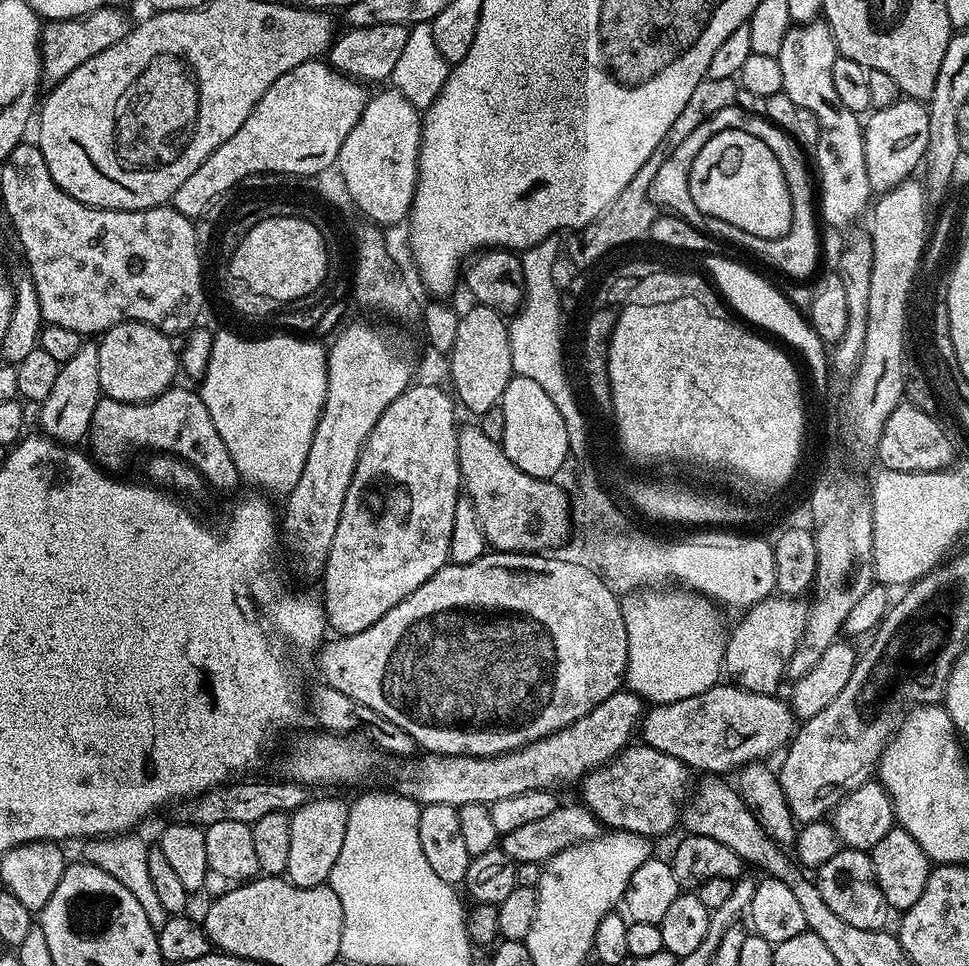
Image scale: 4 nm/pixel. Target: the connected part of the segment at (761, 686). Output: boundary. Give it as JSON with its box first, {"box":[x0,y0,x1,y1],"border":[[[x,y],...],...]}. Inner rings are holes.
{"box":[726,598,806,696],"border":[[[769,598],[755,605],[732,632],[726,644],[726,668],[736,675],[735,683],[745,692],[771,696],[780,679],[785,679],[788,663],[803,638],[806,612],[796,608],[792,598]]]}

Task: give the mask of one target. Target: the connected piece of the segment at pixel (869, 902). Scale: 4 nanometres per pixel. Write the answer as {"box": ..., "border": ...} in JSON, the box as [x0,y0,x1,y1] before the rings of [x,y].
{"box":[814,847,890,931],"border":[[[841,847],[839,852],[818,869],[814,876],[816,889],[820,891],[822,902],[842,920],[858,930],[881,931],[890,915],[890,909],[882,890],[876,881],[872,857],[867,851]]]}

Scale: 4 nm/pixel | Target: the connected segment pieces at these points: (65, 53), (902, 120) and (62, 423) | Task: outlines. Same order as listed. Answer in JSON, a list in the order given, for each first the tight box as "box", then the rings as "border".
[{"box":[38,8,130,86],"border":[[[99,8],[97,12],[70,20],[49,20],[43,25],[38,37],[40,54],[40,70],[45,81],[55,86],[63,82],[82,62],[94,58],[94,54],[102,54],[114,42],[118,42],[130,31],[130,23],[123,16],[120,8]]]},{"box":[862,98,930,194],"border":[[[902,98],[890,106],[875,109],[868,118],[868,126],[862,130],[865,162],[873,193],[883,194],[903,184],[916,167],[919,169],[925,163],[930,141],[929,109],[921,101]]]},{"box":[39,343,102,446],"border":[[[85,343],[74,358],[70,358],[65,364],[61,364],[60,373],[50,389],[50,394],[39,405],[40,424],[44,427],[43,435],[51,438],[64,446],[76,446],[79,440],[83,441],[88,434],[88,428],[92,425],[92,415],[96,404],[102,399],[100,387],[100,367],[98,366],[98,348],[95,343]]]}]

